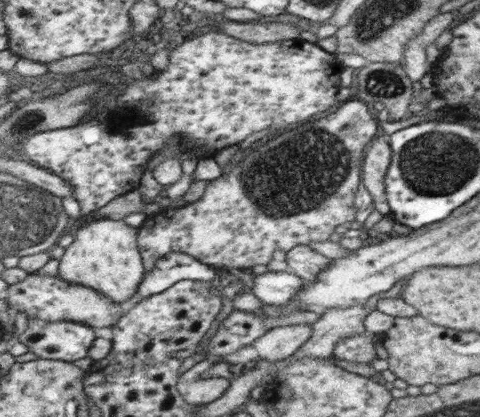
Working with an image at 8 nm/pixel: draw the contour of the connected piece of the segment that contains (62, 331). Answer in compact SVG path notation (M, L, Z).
M29 319L27 330L16 341L43 359L73 362L87 356L95 338L93 328L81 322Z

